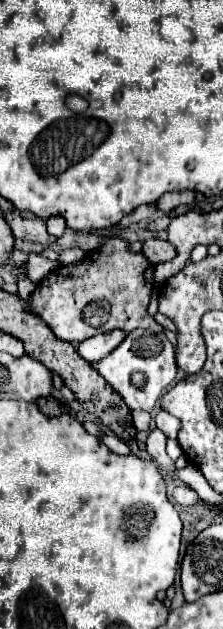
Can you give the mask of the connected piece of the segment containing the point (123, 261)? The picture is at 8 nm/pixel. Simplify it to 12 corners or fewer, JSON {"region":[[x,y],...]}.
{"region":[[106,238],[36,286],[56,338],[150,328],[154,266]]}

